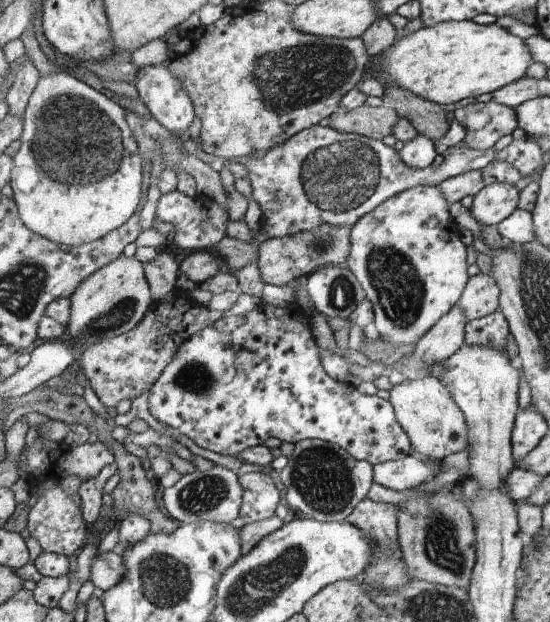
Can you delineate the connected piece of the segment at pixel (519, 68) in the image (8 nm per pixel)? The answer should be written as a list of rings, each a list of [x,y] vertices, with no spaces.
[[[446,21],[438,26],[424,27],[418,32],[398,39],[378,59],[372,61],[368,77],[374,77],[383,85],[399,86],[419,98],[425,98],[439,105],[453,104],[464,98],[476,98],[481,94],[496,92],[505,86],[518,82],[527,74],[527,68],[534,63],[527,42],[497,23],[479,25],[471,21]]]

